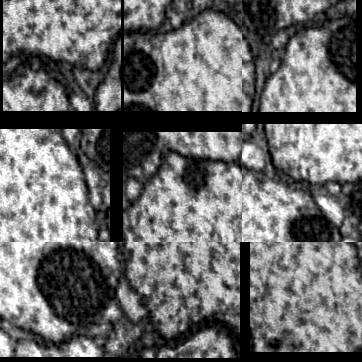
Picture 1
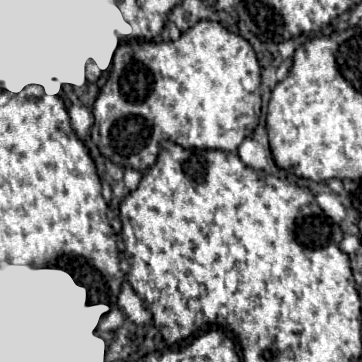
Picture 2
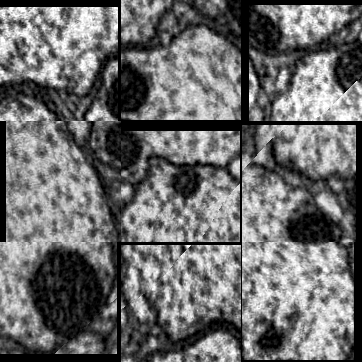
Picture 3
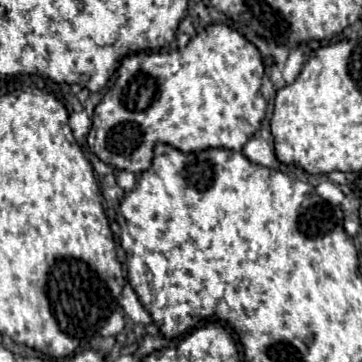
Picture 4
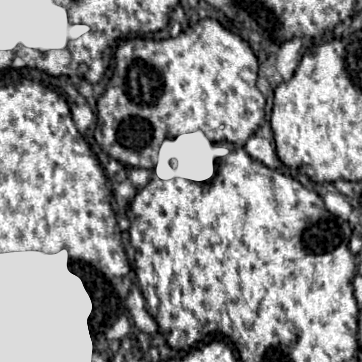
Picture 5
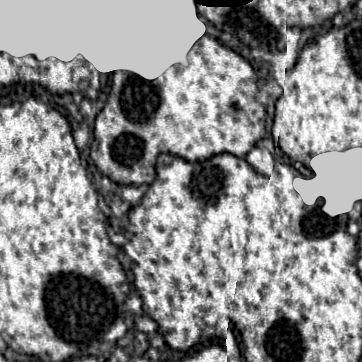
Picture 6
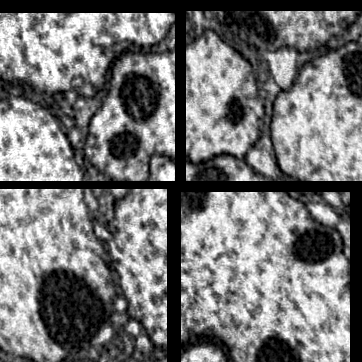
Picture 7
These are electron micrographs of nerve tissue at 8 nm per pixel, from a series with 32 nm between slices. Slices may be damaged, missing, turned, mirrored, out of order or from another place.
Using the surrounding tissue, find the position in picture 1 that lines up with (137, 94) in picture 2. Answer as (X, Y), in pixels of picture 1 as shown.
(140, 84)

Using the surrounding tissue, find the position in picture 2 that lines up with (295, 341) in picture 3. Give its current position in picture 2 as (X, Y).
(300, 359)

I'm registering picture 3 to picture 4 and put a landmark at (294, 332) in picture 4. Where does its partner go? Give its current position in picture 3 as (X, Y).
(281, 315)

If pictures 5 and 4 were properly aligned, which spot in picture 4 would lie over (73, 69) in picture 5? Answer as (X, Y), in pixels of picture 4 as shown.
(75, 79)

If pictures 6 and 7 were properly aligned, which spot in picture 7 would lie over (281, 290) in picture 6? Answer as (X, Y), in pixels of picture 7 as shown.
(272, 311)

